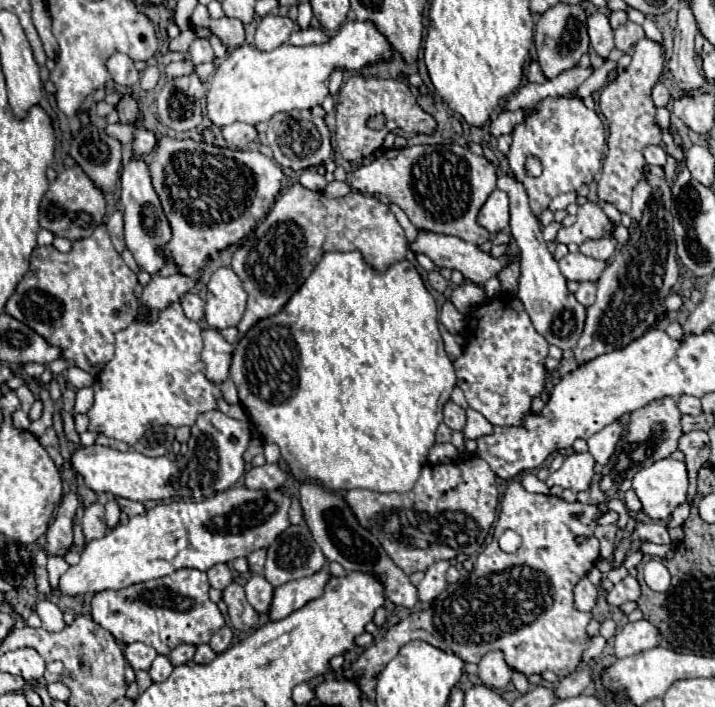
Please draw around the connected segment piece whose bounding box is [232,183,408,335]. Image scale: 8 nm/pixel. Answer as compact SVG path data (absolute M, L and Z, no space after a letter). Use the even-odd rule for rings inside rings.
M294 183L232 257L232 269L248 293L248 305L238 323L240 335L258 319L278 313L326 251L358 249L376 271L384 271L406 257L406 247L408 241L402 227L390 207L378 197L350 191L346 197L328 199L322 191L310 191Z

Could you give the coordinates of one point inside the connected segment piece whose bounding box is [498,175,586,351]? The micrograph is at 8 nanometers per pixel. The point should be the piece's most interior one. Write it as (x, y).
(558, 317)

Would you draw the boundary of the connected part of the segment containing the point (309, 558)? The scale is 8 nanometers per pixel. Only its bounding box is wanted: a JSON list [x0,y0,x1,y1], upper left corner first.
[264,523,326,587]

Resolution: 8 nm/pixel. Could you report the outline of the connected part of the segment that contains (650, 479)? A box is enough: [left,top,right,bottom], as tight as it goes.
[632,457,688,521]

